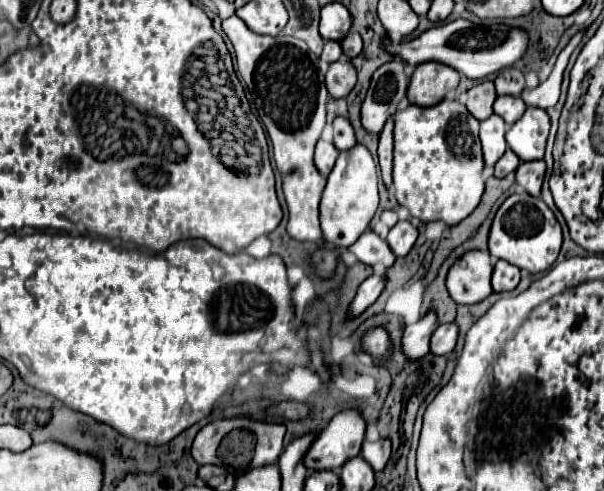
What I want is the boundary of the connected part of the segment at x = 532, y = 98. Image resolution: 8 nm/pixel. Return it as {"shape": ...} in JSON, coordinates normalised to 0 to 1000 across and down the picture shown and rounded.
{"shape":[[[969,63],[955,67],[955,71],[952,71],[952,75],[942,84],[942,92],[939,92],[939,96],[935,96],[935,100],[925,108],[922,128],[919,128],[919,136],[916,136],[916,149],[909,153],[909,161],[906,161],[906,165],[899,165],[896,173],[889,173],[886,181],[866,181],[863,202],[866,202],[866,206],[876,214],[876,218],[909,222],[909,218],[916,218],[916,214],[922,210],[925,189],[929,189],[932,145],[935,145],[935,136],[939,136],[939,124],[942,124],[942,116],[945,116],[949,100],[959,92],[959,84],[962,84],[965,67],[969,67]]]}

